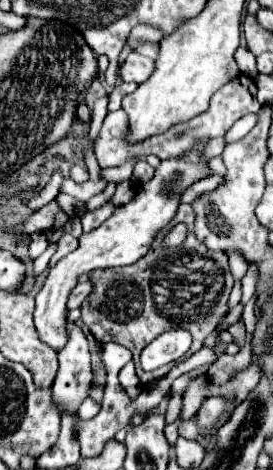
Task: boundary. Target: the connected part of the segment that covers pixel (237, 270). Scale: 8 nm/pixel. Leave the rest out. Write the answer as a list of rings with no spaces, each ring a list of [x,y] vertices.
[[[229,252],[229,262],[231,262],[231,274],[235,280],[243,280],[247,272],[247,264],[239,252]]]

